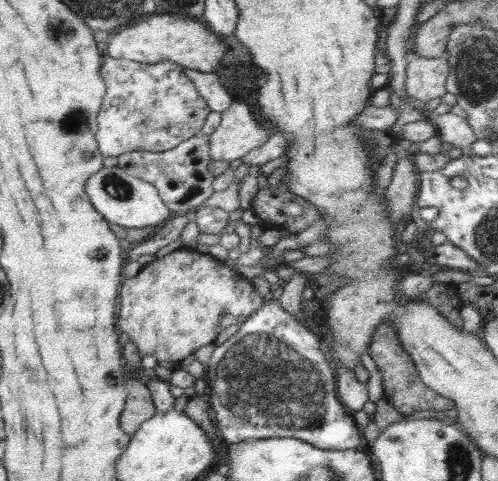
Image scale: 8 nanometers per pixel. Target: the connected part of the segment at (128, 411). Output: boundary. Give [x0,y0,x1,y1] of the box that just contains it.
[120,374,156,437]

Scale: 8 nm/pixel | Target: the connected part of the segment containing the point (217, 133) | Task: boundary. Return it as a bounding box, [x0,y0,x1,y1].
[208,101,270,161]

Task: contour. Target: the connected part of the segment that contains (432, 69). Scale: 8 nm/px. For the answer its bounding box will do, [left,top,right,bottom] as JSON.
[406,56,450,101]

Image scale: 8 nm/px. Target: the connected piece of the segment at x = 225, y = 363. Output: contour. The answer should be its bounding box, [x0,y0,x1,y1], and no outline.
[204,300,362,450]

